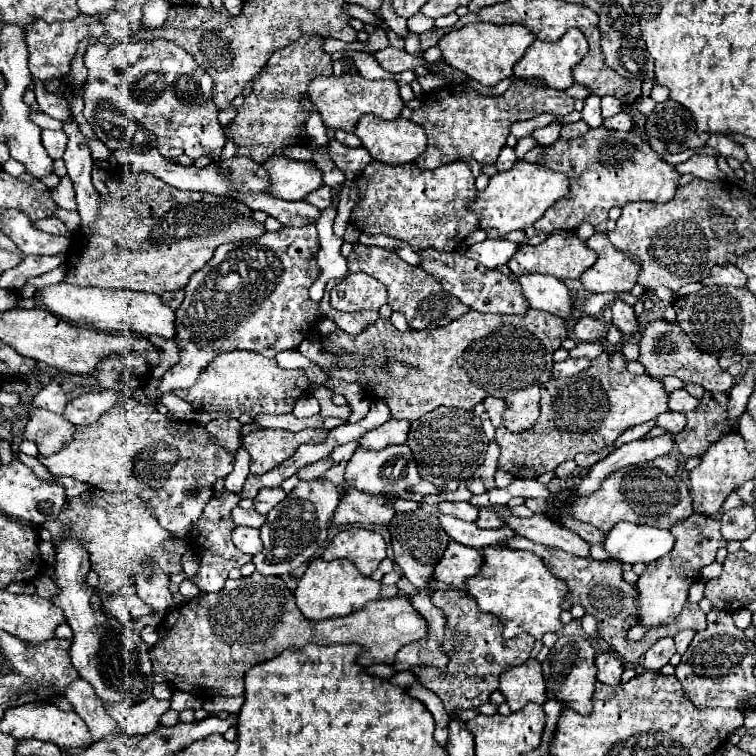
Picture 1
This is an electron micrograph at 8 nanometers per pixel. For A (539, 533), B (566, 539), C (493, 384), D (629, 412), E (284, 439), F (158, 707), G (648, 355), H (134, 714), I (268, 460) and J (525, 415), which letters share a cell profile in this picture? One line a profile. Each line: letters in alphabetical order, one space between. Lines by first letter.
A B
C J
D
E I
F H
G

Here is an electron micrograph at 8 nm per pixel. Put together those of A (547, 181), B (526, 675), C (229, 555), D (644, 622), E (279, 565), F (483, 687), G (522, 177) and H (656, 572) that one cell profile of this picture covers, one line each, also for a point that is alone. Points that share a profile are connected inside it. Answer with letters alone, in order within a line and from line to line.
A G
B
C
D H
E
F

